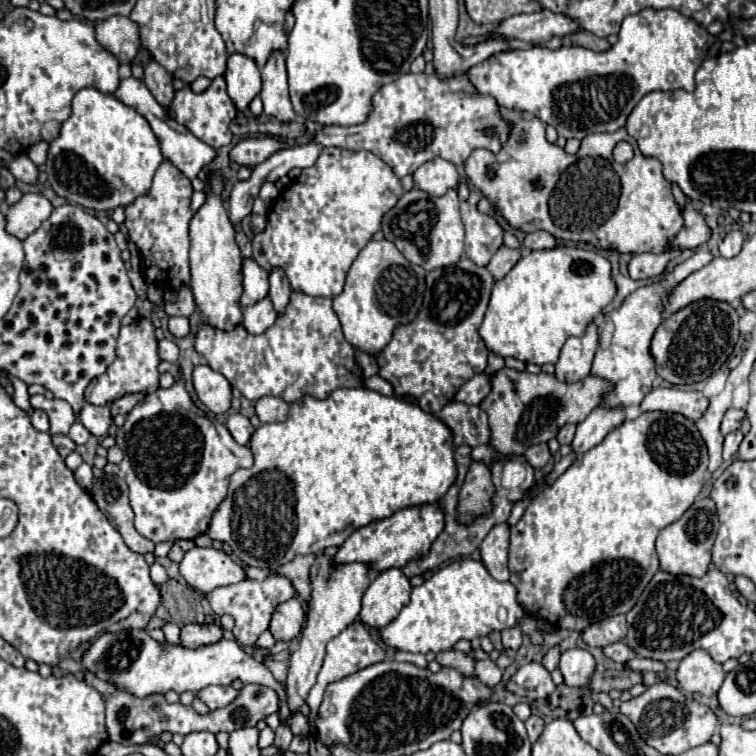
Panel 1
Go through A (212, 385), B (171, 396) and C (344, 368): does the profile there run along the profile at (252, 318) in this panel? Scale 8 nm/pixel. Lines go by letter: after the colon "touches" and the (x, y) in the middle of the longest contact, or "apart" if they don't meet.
A: apart
B: apart
C: touches (261, 332)

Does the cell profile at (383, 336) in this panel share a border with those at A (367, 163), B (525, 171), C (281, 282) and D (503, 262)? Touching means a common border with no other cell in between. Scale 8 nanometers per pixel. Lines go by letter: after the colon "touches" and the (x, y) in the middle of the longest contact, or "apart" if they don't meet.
A: touches (350, 267)
B: apart
C: apart
D: apart

